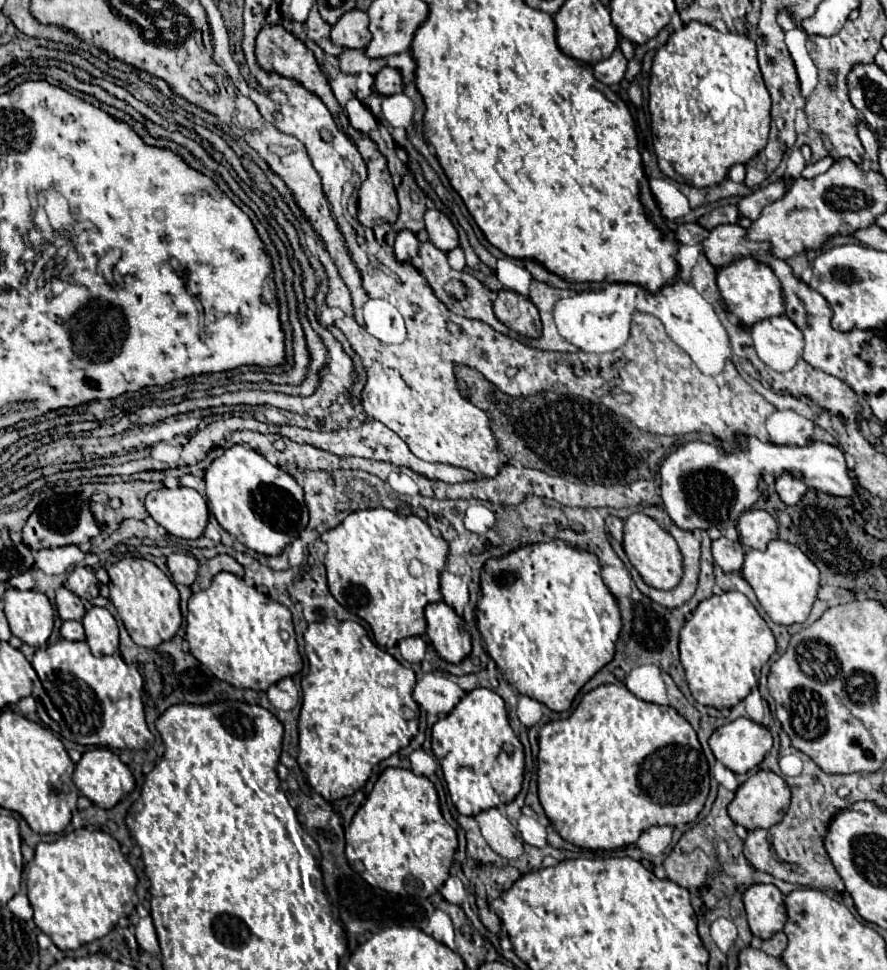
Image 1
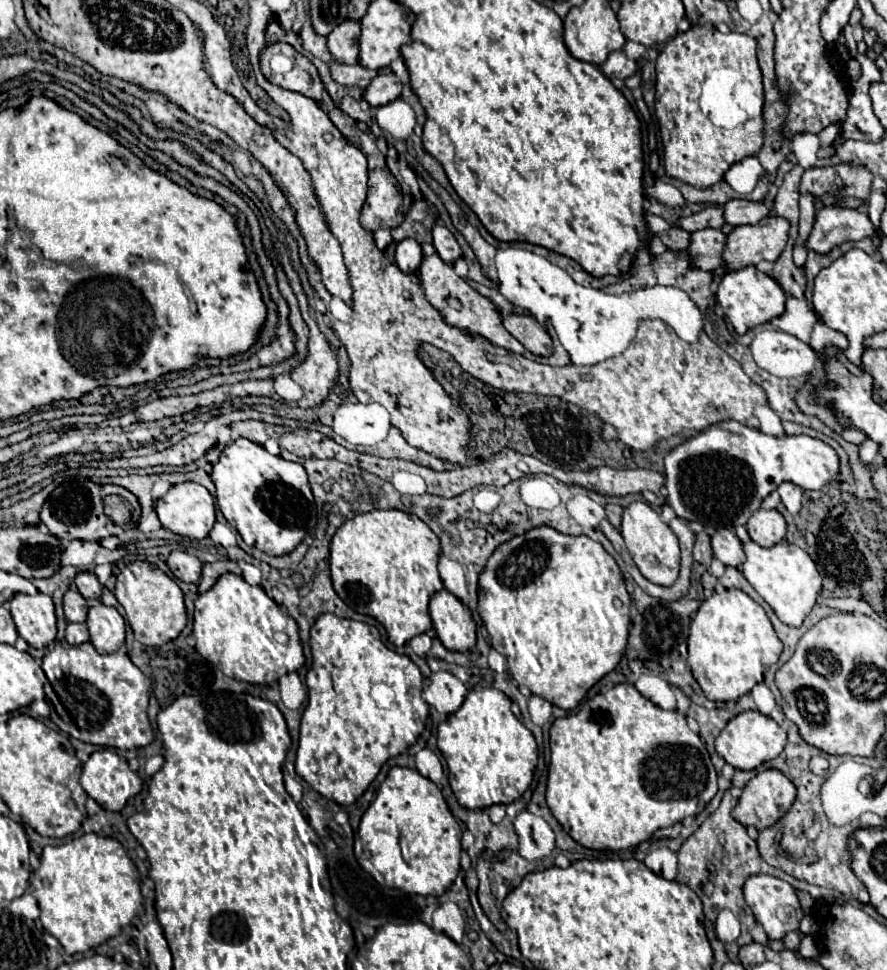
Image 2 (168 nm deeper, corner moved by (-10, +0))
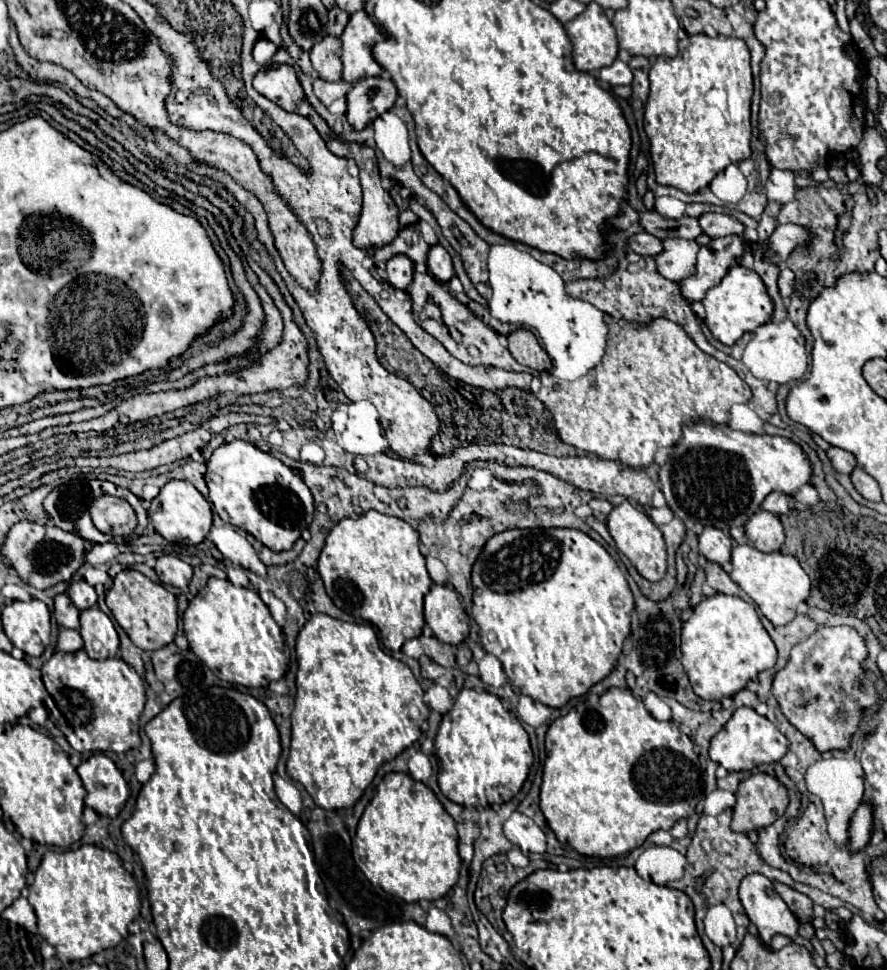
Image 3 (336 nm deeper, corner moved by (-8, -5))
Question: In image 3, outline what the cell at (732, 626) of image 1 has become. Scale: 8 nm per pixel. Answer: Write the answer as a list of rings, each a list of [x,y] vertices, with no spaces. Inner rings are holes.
[[[716,594],[704,598],[682,628],[682,666],[690,678],[694,692],[702,700],[720,702],[744,690],[750,680],[756,680],[762,670],[776,664],[778,652],[762,626],[758,612],[742,598]]]

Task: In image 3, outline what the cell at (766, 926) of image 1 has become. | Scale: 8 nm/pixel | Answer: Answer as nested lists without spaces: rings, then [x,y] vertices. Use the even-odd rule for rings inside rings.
[[[750,874],[740,884],[740,902],[750,918],[750,922],[758,928],[758,934],[764,944],[776,934],[786,934],[800,942],[806,948],[812,948],[808,940],[798,938],[800,922],[794,918],[786,902],[774,892],[772,880],[762,874]]]

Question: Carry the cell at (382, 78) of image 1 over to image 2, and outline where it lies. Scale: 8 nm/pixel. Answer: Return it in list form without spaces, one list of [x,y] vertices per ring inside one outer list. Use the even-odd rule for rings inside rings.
[[[378,73],[376,79],[372,79],[372,83],[364,89],[362,97],[370,107],[382,107],[396,101],[400,97],[400,91],[402,83],[394,73]]]

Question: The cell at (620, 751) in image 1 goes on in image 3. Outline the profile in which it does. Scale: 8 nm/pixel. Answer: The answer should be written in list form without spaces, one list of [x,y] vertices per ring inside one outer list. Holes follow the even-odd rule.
[[[610,688],[608,692],[604,692],[598,700],[596,708],[586,710],[584,714],[580,714],[578,710],[570,710],[566,716],[560,716],[558,720],[554,720],[546,732],[546,762],[544,762],[544,776],[542,776],[542,786],[540,786],[540,810],[548,820],[548,826],[554,830],[556,838],[568,846],[572,846],[576,852],[584,854],[584,856],[598,856],[598,858],[612,858],[612,856],[620,856],[626,854],[638,846],[644,844],[644,840],[656,832],[656,830],[670,830],[678,820],[688,818],[696,804],[704,798],[704,788],[706,788],[706,780],[704,780],[704,770],[698,762],[698,754],[694,752],[694,744],[690,740],[688,734],[684,734],[672,720],[656,720],[644,706],[644,702],[640,698],[636,698],[630,690],[626,688]]]

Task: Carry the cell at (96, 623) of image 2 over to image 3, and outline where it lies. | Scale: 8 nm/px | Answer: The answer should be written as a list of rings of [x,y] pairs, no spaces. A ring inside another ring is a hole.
[[[98,606],[80,612],[80,632],[82,630],[84,650],[90,658],[104,660],[116,656],[120,646],[118,632],[114,628],[114,622]]]

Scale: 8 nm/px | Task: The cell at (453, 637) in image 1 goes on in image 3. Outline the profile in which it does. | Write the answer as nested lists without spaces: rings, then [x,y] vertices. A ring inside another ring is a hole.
[[[434,584],[424,596],[424,618],[434,636],[450,646],[460,646],[468,638],[468,614],[450,586]]]

